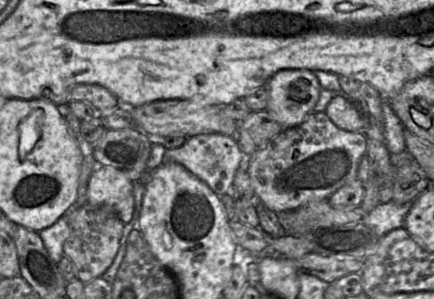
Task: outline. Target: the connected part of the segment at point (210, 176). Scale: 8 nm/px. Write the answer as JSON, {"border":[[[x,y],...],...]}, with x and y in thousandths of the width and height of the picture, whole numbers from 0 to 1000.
{"border":[[[482,445],[431,458],[417,488],[382,498],[373,548],[392,542],[417,548],[475,612],[502,656],[512,656],[523,649],[555,538],[558,505],[537,458],[509,445]]]}

